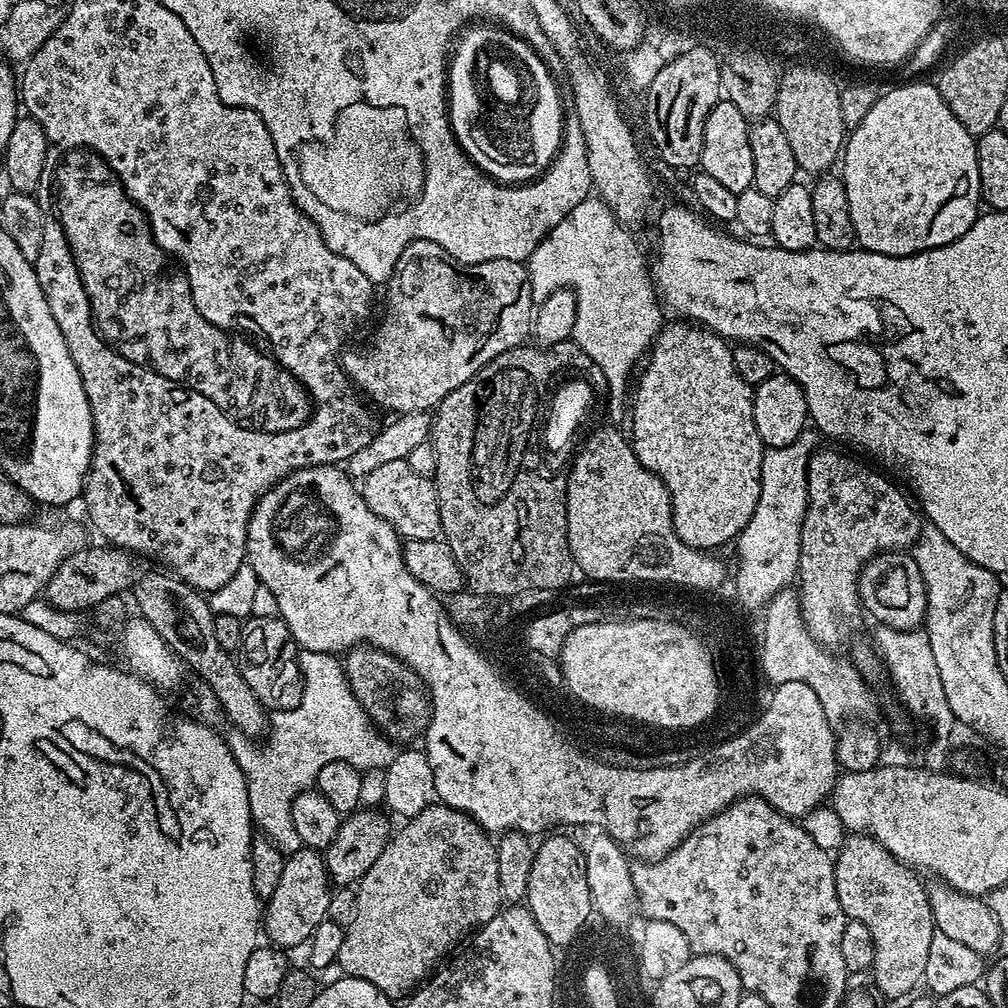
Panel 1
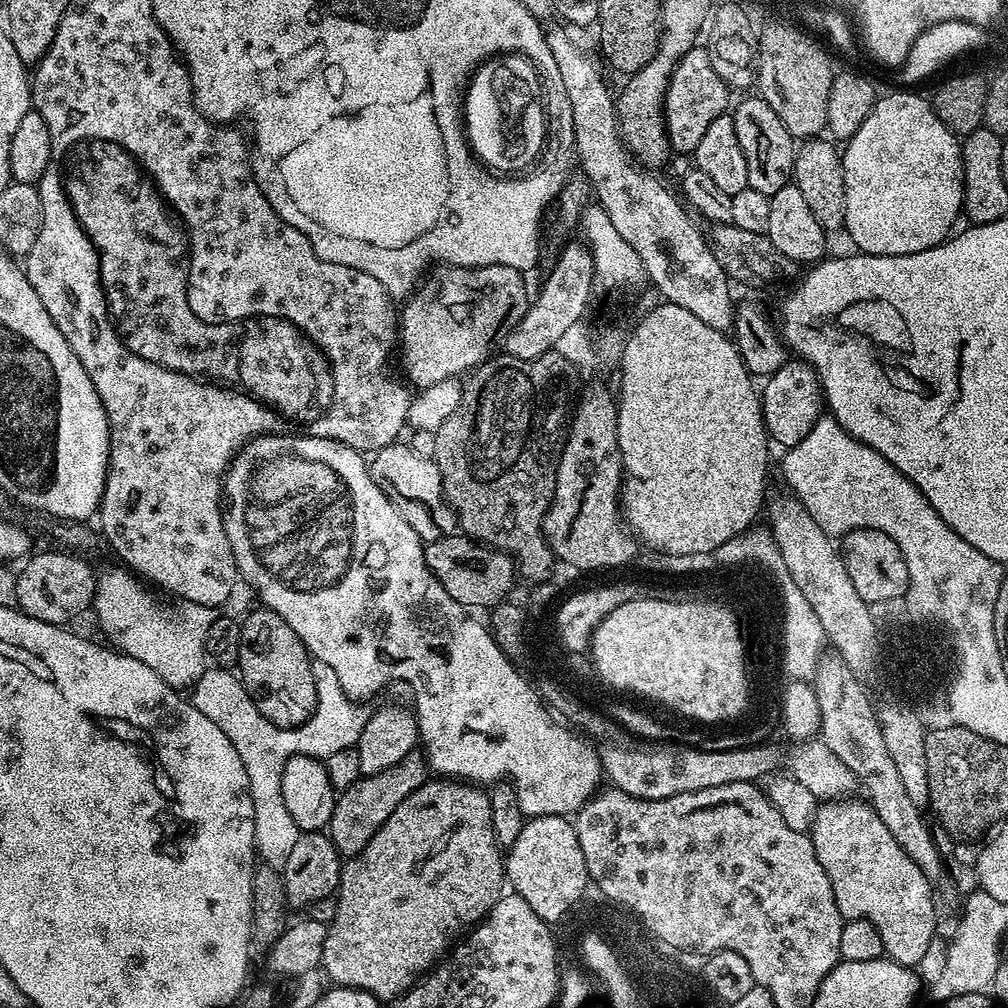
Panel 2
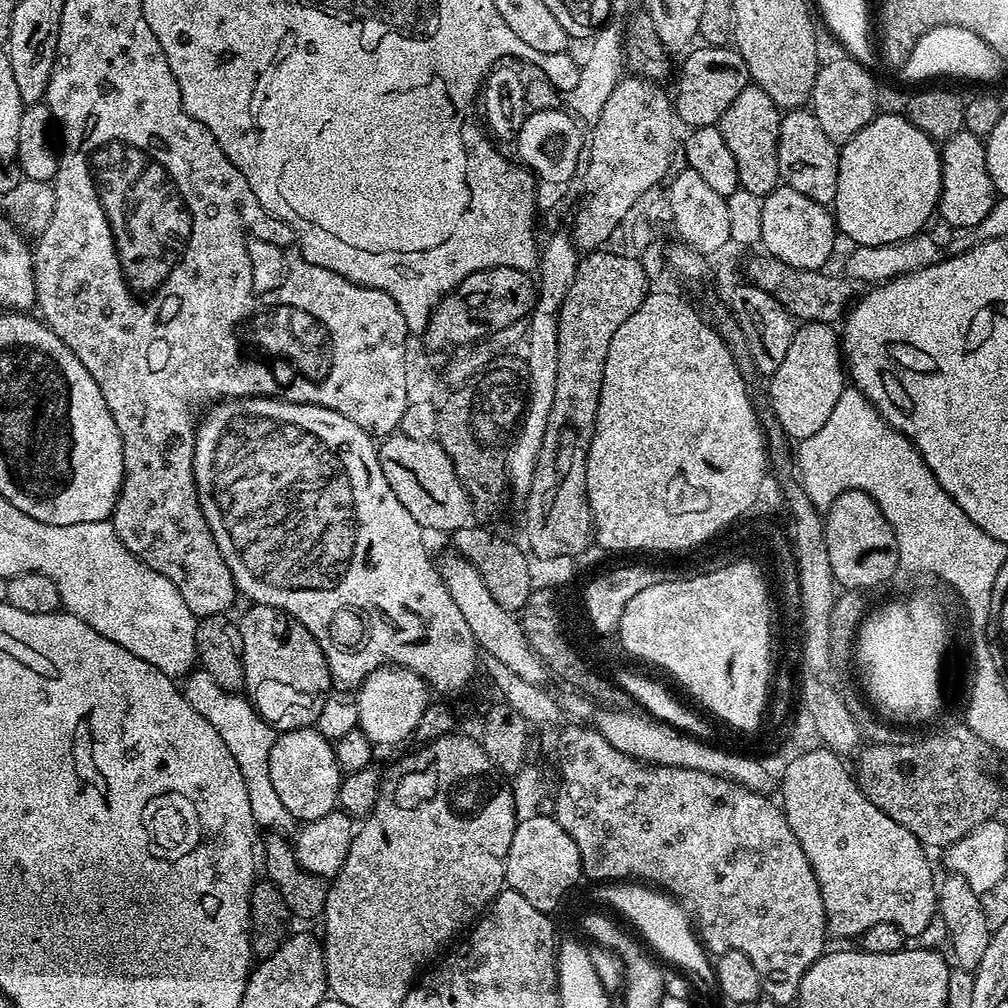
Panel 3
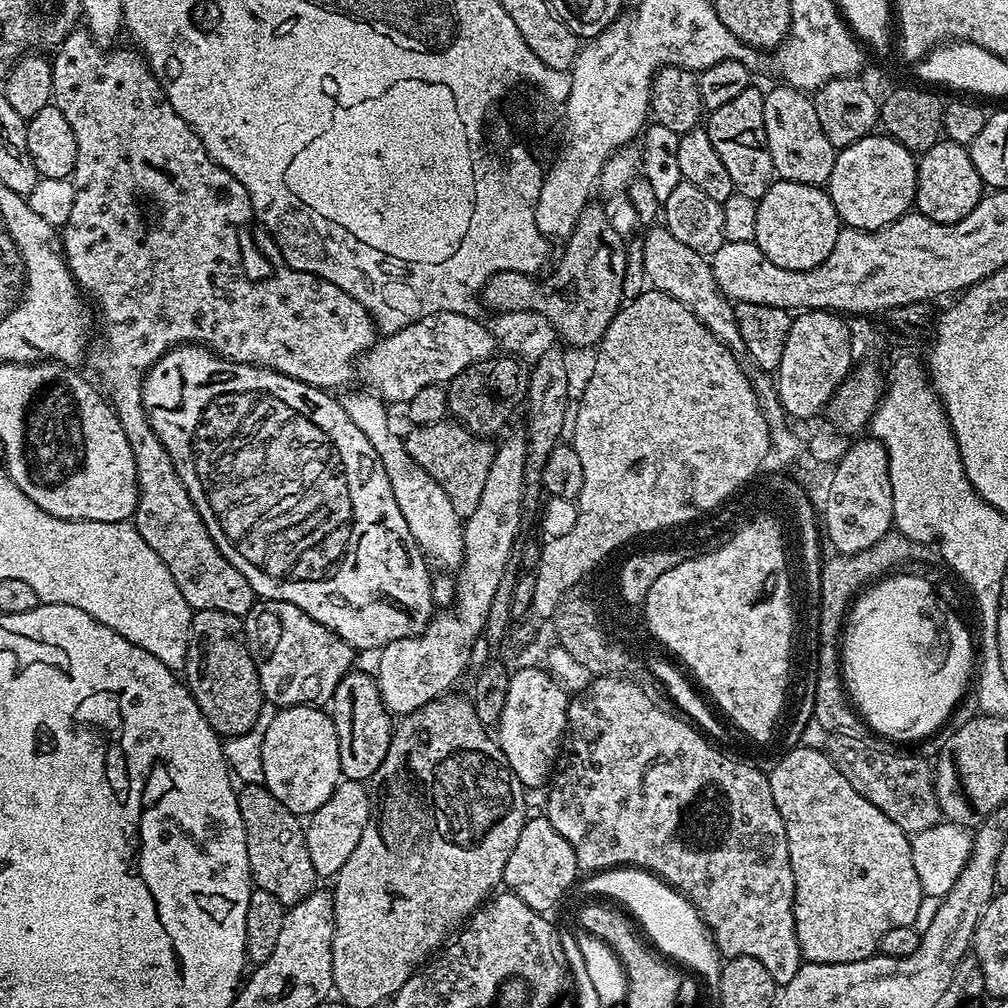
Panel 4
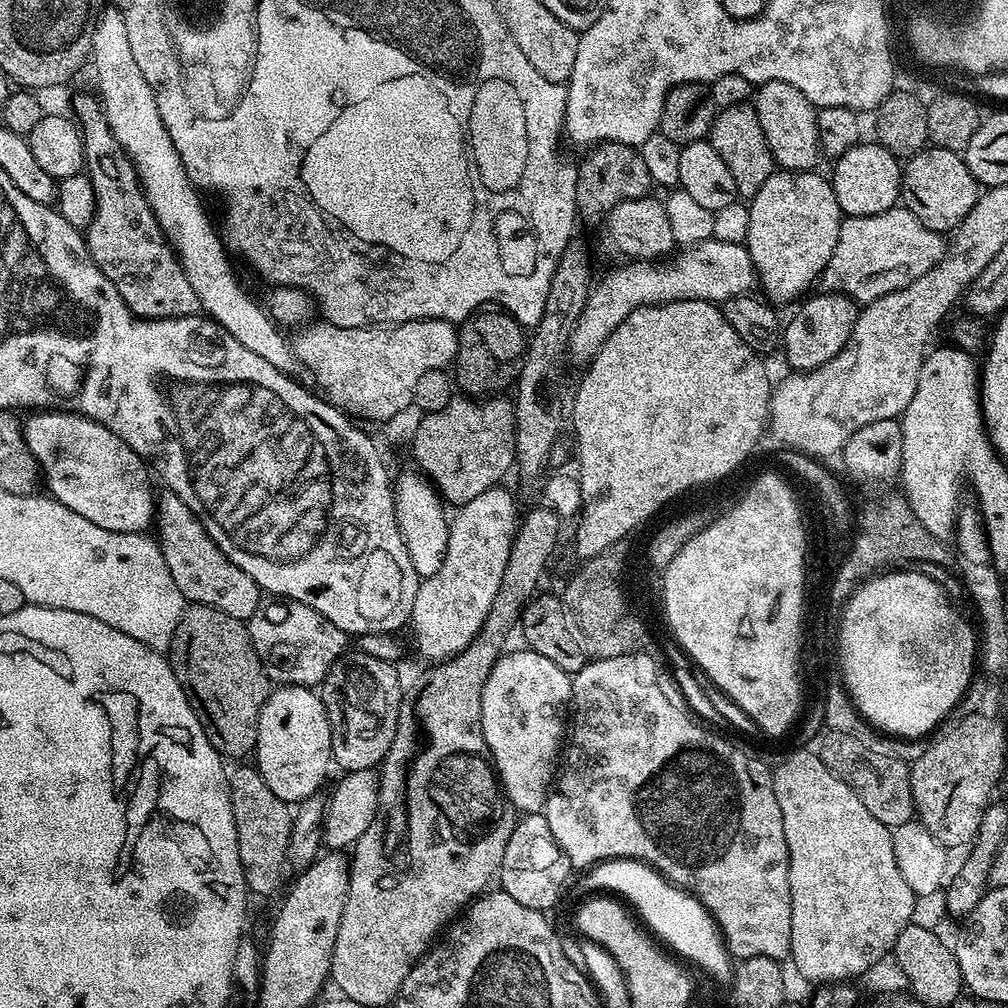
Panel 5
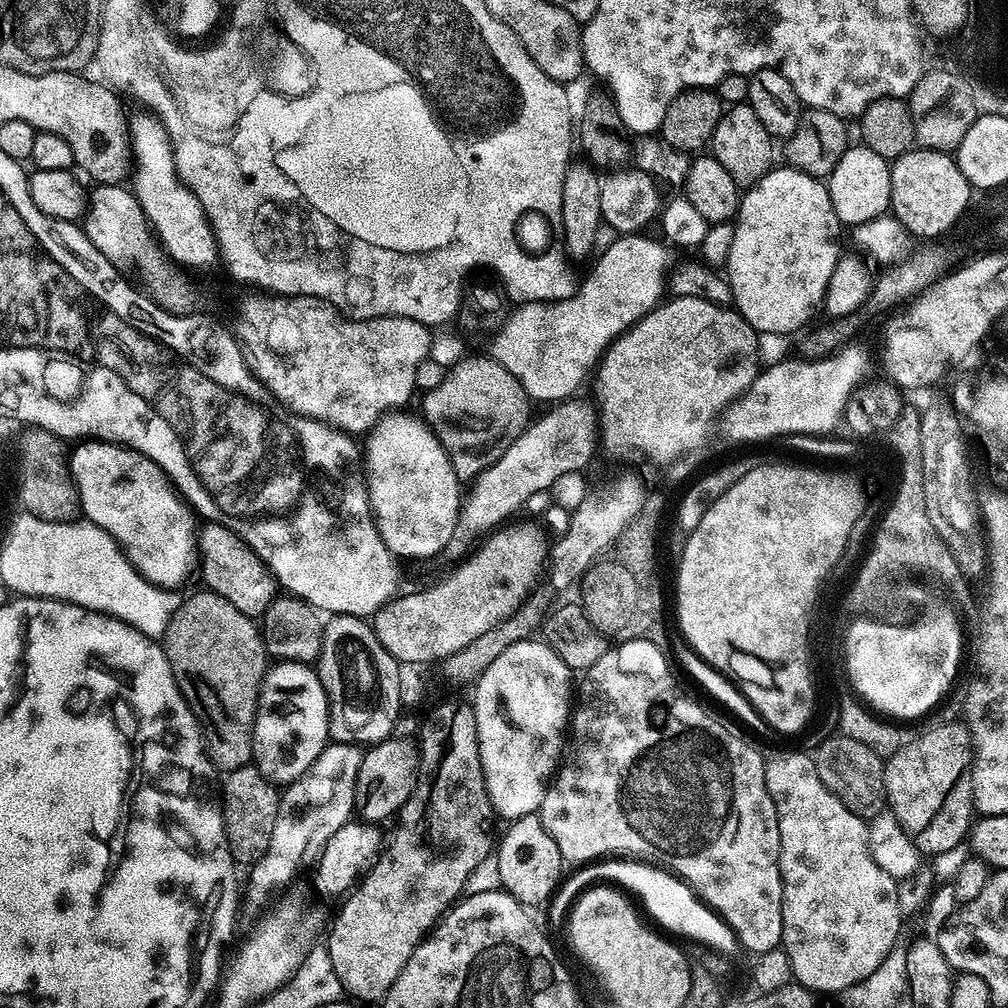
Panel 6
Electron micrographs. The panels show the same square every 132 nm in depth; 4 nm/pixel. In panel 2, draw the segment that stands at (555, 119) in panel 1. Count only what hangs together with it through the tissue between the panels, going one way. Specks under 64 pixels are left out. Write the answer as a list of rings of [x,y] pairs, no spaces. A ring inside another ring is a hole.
[[[497,54],[484,61],[468,82],[468,91],[464,93],[464,126],[468,137],[469,145],[481,164],[489,169],[495,170],[500,174],[516,174],[527,164],[532,164],[536,160],[536,155],[544,148],[544,120],[546,120],[546,110],[518,110],[514,106],[514,92],[504,94],[504,78],[512,78],[516,76],[518,84],[516,88],[524,88],[524,90],[516,90],[516,92],[534,92],[534,90],[542,90],[542,80],[538,75],[534,66],[526,66],[526,60],[518,64],[512,62],[512,54]]]

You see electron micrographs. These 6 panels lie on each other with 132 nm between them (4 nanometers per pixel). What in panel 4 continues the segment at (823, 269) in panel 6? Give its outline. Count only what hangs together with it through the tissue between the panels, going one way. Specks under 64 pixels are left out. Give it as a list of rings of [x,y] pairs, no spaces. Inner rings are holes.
[[[777,179],[758,202],[758,230],[754,242],[762,250],[762,254],[766,254],[770,262],[774,262],[774,266],[782,266],[786,270],[810,270],[832,253],[841,227],[840,215],[834,210],[834,202],[823,187]]]

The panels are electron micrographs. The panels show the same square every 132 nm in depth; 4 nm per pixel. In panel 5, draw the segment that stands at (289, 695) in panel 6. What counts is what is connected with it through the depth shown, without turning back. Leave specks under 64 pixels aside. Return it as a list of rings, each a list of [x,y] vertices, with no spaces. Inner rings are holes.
[[[293,684],[273,687],[258,718],[254,753],[254,766],[266,778],[266,786],[289,806],[296,806],[320,792],[333,764],[332,731],[323,699],[311,688]]]

